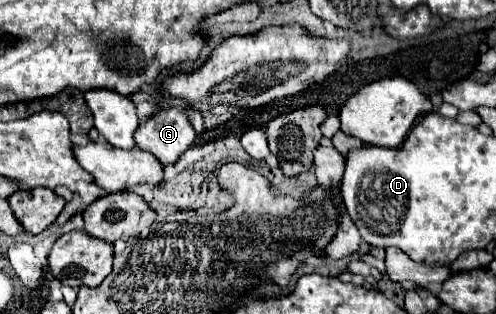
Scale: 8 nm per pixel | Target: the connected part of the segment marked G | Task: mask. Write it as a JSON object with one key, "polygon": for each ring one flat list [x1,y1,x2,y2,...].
{"polygon":[[162,108,140,122,134,140,136,146,152,152,162,164,174,164,190,148,196,132,180,108]]}

